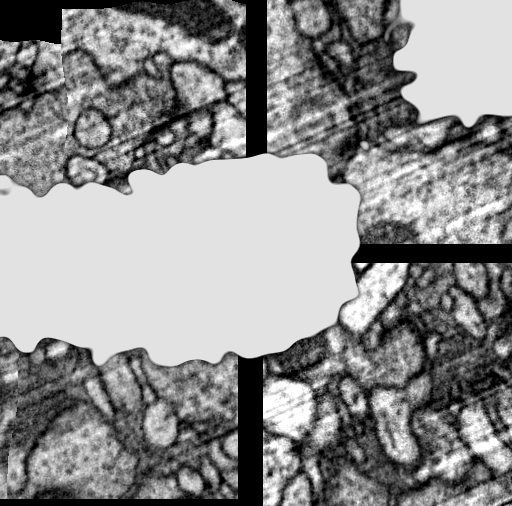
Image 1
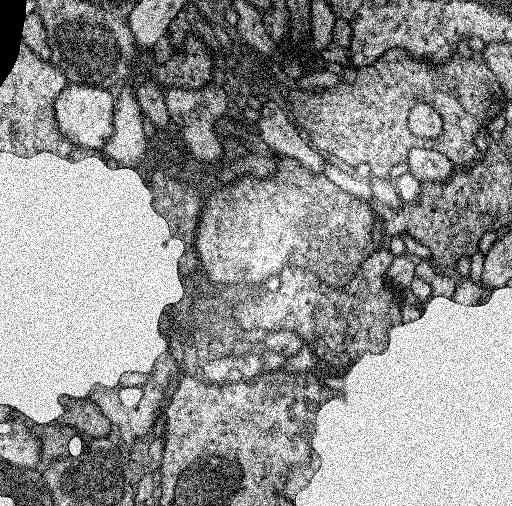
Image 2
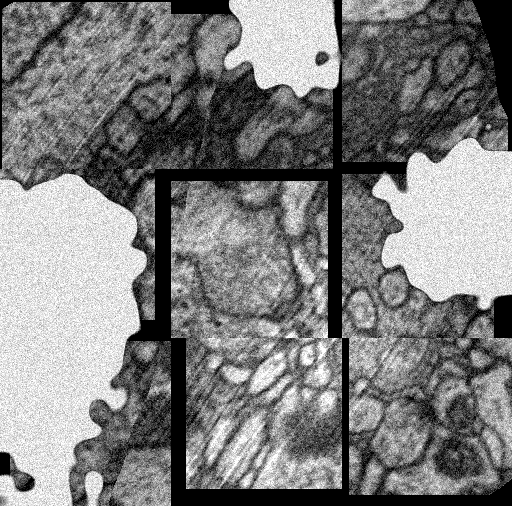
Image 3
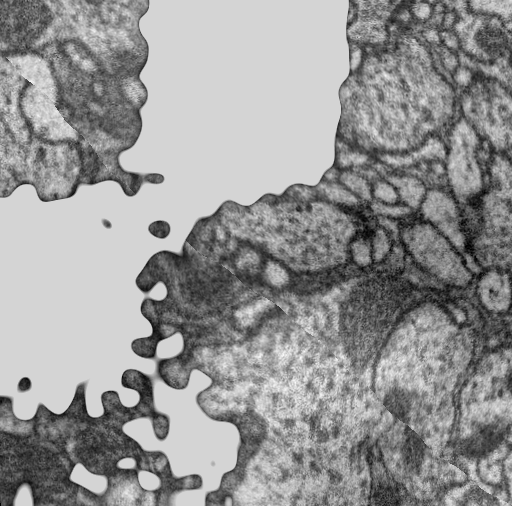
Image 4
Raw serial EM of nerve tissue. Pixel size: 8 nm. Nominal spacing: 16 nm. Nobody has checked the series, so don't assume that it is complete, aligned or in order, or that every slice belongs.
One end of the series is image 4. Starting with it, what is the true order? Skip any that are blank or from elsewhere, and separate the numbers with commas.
4, 1, 3, 2

